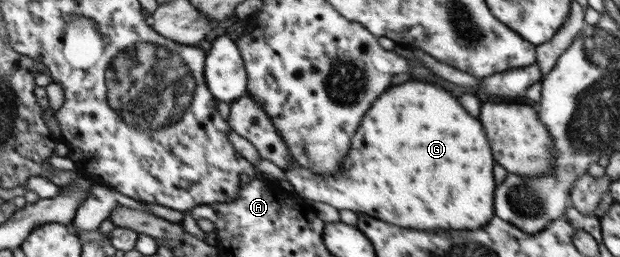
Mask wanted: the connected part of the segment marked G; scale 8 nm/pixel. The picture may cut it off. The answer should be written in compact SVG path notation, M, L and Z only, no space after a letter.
M403 82L399 86L393 86L389 90L385 90L375 102L373 106L369 108L369 112L365 114L364 119L357 132L353 135L351 140L351 148L345 156L345 161L342 167L333 172L330 176L324 176L323 174L317 174L313 170L303 168L297 163L289 165L284 170L287 180L292 184L294 190L301 197L305 199L314 200L317 202L326 202L333 206L333 208L349 209L353 212L365 212L373 218L379 218L379 220L385 220L385 222L391 222L391 224L397 224L397 226L403 226L403 228L415 228L415 230L433 230L433 228L457 228L457 230L475 230L475 228L481 228L485 226L491 216L493 216L493 192L495 192L495 182L493 182L493 156L491 156L491 146L489 146L489 140L485 136L485 130L481 126L481 122L473 116L467 114L467 110L457 102L455 96L451 96L447 90L439 90L431 84L425 84L425 82Z

